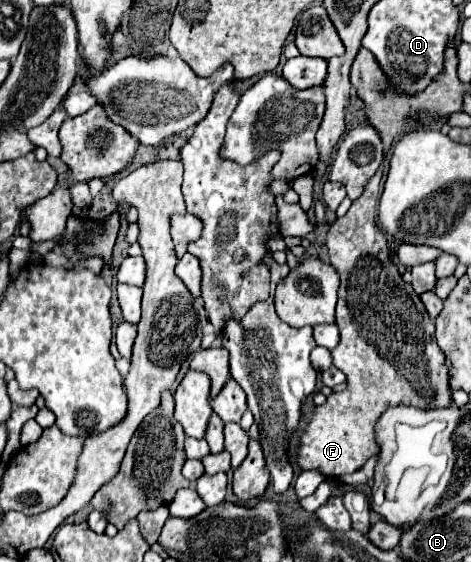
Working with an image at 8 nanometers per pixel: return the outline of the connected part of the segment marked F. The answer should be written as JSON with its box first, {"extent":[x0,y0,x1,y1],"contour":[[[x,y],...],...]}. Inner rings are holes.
{"extent":[297,169,451,477],"contour":[[[381,169],[371,177],[363,195],[353,201],[349,211],[339,217],[327,231],[327,249],[329,261],[341,275],[339,285],[339,301],[335,311],[335,325],[339,327],[341,341],[331,351],[333,365],[347,375],[347,389],[341,393],[331,393],[327,401],[315,407],[311,421],[307,423],[303,435],[299,437],[297,449],[297,465],[301,469],[317,469],[325,477],[341,477],[345,473],[355,473],[359,467],[365,465],[367,459],[379,453],[375,443],[373,427],[377,417],[383,409],[391,405],[415,405],[419,409],[435,409],[435,407],[449,407],[451,405],[451,391],[449,391],[449,375],[443,351],[435,343],[435,325],[427,315],[425,305],[421,303],[419,295],[413,291],[409,283],[403,281],[397,265],[389,261],[387,239],[383,231],[375,223],[375,209],[379,203],[379,183],[381,183]]]}

